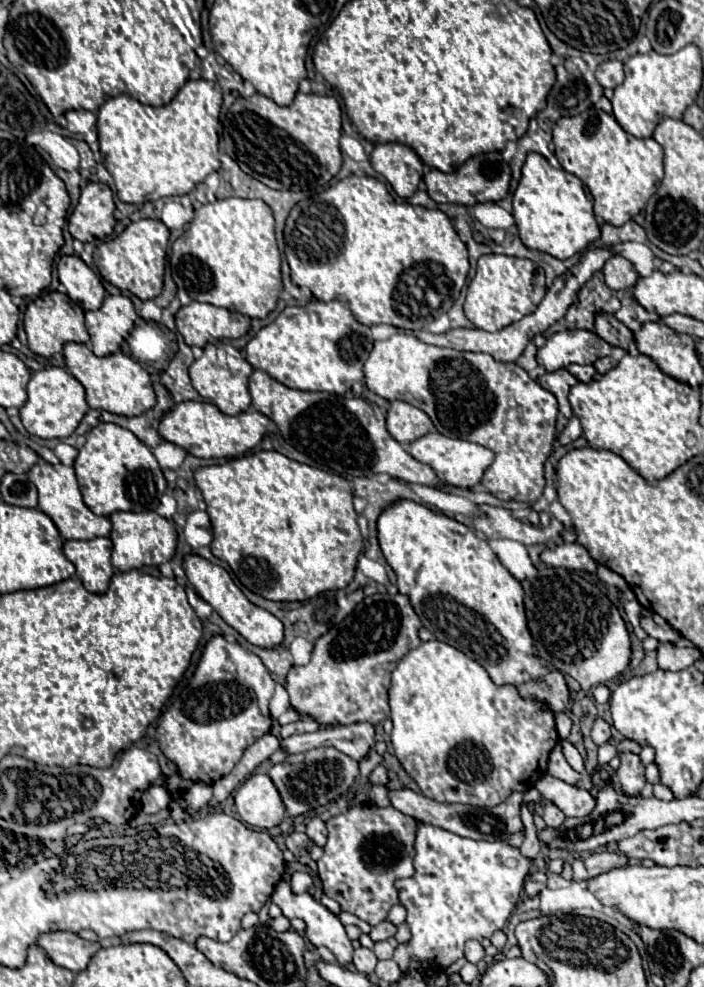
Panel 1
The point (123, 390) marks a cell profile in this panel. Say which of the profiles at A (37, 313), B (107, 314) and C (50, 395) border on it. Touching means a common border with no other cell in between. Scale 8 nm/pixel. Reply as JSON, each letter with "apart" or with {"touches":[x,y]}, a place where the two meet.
{"A":{"touches":[72,341]},"B":{"touches":[99,355]},"C":{"touches":[82,385]}}

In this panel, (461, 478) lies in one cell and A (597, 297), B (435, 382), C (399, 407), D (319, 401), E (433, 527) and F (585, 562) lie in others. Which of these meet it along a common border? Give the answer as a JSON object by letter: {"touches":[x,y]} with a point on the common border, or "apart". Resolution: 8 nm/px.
{"A":"apart","B":{"touches":[474,443]},"C":{"touches":[421,437]},"D":{"touches":[424,463]},"E":"apart","F":"apart"}

